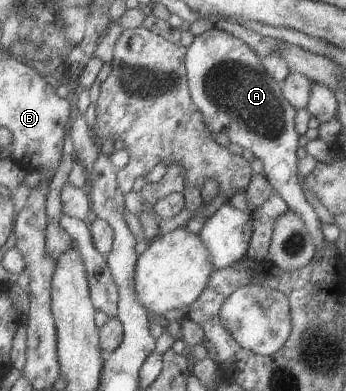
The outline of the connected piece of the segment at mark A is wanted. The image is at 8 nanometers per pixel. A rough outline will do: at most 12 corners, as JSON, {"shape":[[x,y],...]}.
{"shape":[[194,35],[191,98],[213,135],[250,150],[325,236],[297,180],[296,109],[247,43]]}

